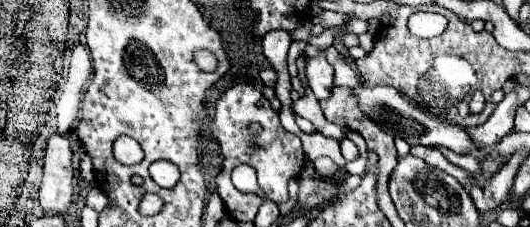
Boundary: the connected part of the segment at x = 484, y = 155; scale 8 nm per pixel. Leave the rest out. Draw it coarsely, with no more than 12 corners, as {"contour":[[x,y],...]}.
{"contour":[[326,49],[334,83],[360,111],[410,145],[488,159],[464,127],[446,123],[390,85],[364,87],[356,67]]}

